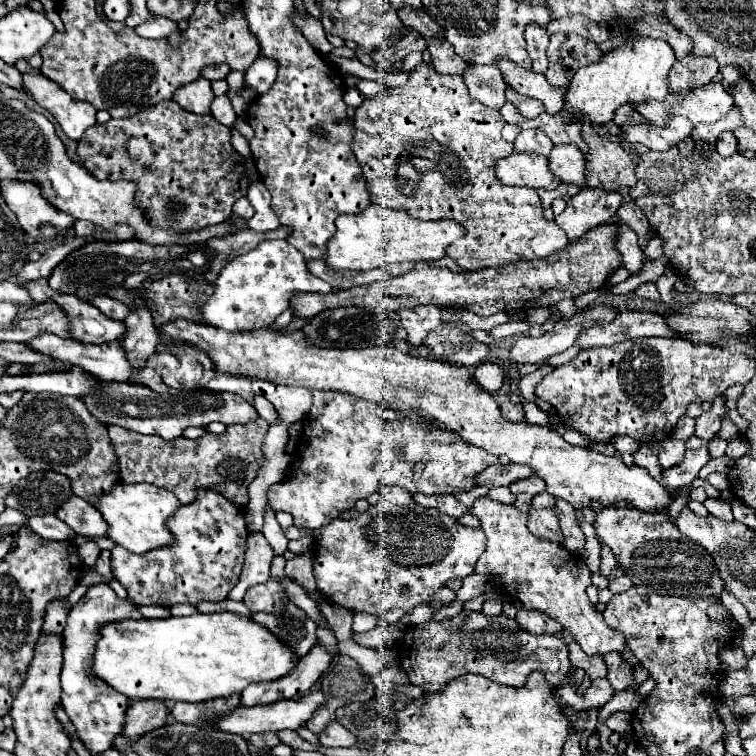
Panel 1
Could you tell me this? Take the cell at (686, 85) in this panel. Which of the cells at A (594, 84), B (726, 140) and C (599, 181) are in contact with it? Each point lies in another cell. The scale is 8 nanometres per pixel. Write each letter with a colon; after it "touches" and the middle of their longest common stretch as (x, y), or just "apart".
A: touches (667, 76)
B: apart
C: apart

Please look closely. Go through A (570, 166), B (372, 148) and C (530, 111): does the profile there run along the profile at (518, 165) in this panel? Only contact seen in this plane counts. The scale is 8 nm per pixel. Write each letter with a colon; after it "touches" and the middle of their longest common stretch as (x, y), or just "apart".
A: touches (552, 171)
B: touches (506, 185)
C: apart

